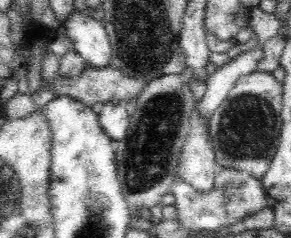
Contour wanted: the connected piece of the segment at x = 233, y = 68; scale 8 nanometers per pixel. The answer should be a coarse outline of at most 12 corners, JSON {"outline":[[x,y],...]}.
{"outline":[[262,44],[244,49],[209,75],[198,116],[209,120],[239,77],[258,72]]}

